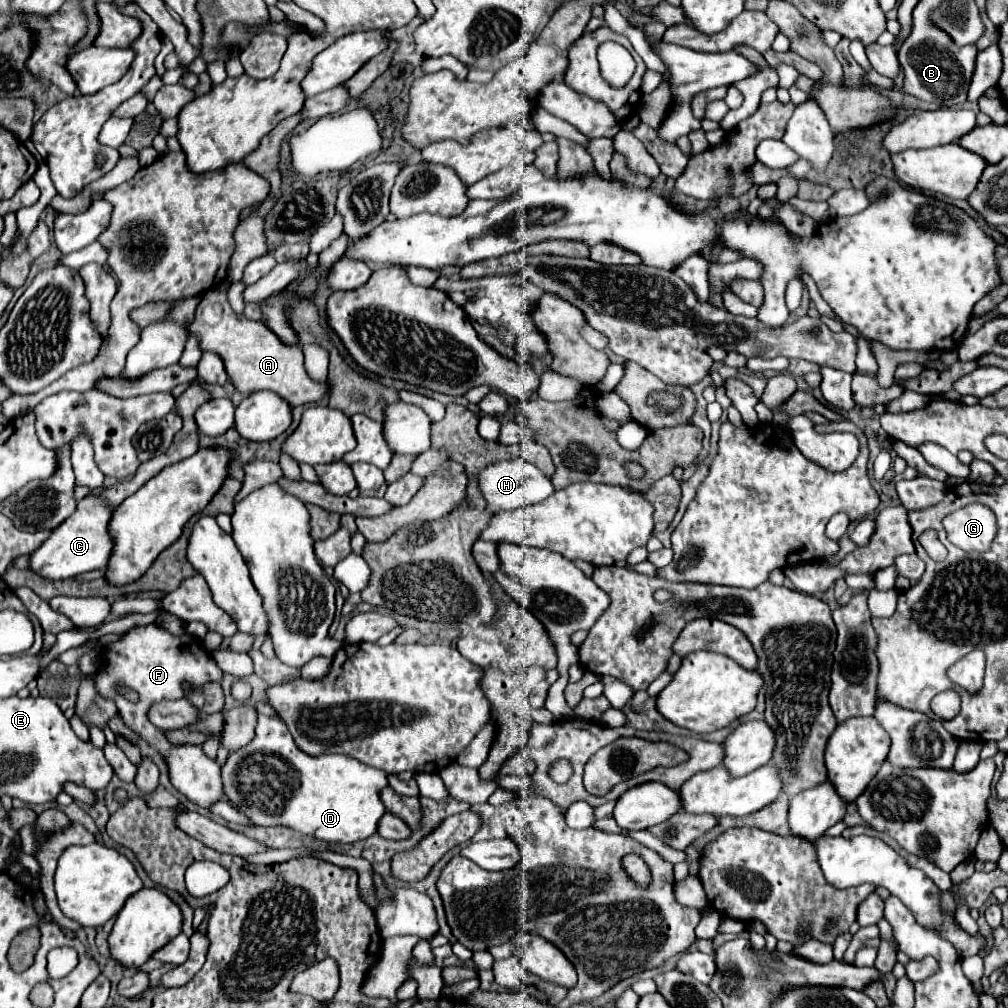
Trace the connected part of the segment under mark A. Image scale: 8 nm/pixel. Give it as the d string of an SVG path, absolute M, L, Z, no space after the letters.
M226 280L226 284L212 288L210 294L206 292L196 310L196 320L190 324L190 334L200 336L200 348L220 354L230 382L244 394L252 394L254 390L272 390L286 398L290 406L302 406L322 400L328 394L330 386L328 382L316 382L306 376L302 348L284 344L264 322L236 316L226 298L228 286L230 282Z

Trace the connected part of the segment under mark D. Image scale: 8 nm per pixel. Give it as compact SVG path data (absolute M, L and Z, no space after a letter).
M258 714L258 732L254 740L230 754L228 762L222 766L224 796L232 800L254 824L258 826L286 826L308 836L316 836L324 842L356 842L364 840L378 830L378 820L384 814L384 804L380 800L380 790L388 784L386 772L370 768L344 754L326 756L306 756L294 744L286 724L278 718L268 718Z

